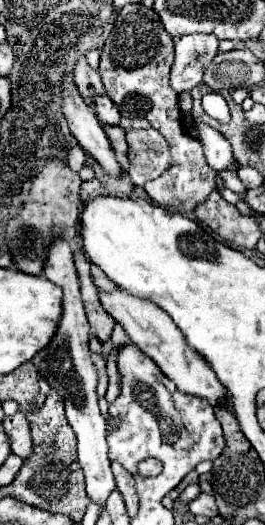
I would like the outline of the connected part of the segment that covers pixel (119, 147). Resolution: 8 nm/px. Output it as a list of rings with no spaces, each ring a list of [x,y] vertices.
[[[104,124],[104,130],[106,130],[115,156],[118,156],[118,160],[124,160],[126,154],[128,154],[128,143],[126,141],[125,131],[120,126],[108,126],[108,124]]]

